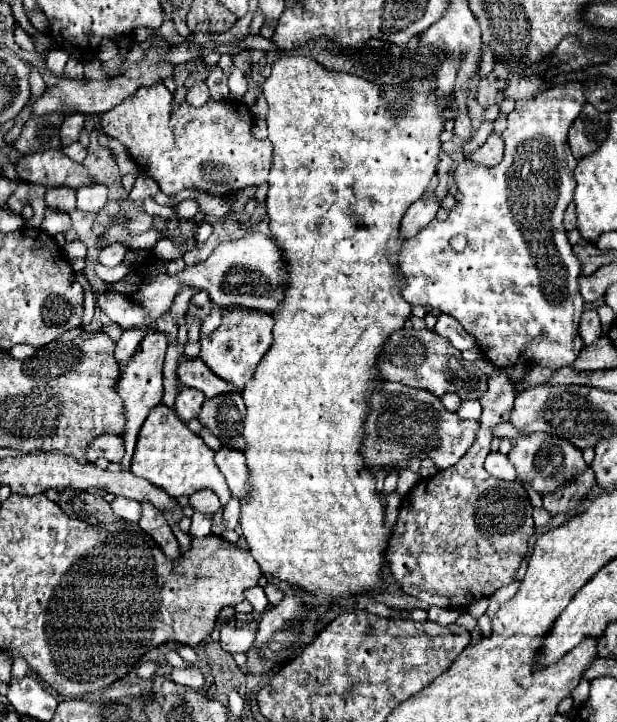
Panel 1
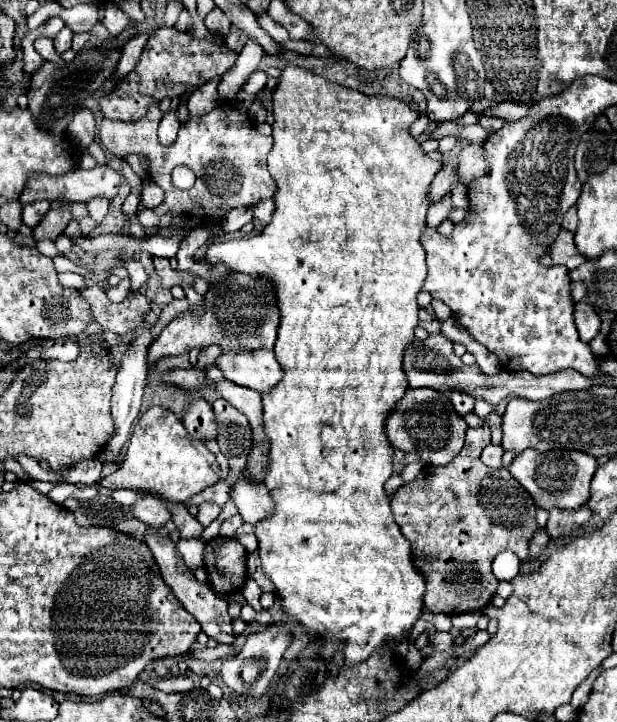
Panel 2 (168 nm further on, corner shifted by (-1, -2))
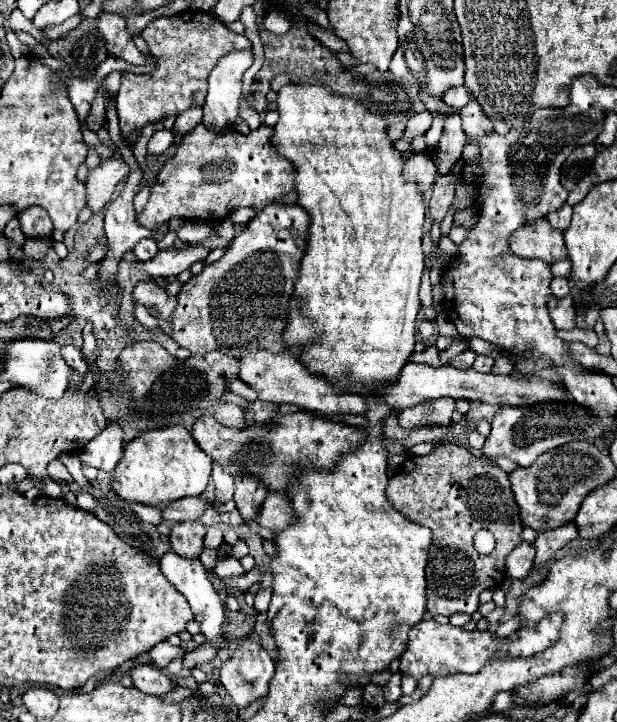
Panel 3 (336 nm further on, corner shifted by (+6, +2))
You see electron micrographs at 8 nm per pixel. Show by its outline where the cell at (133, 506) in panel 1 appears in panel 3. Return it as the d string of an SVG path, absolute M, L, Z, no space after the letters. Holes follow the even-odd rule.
M189 496L189 498L181 498L175 500L173 504L165 504L165 508L161 510L163 520L167 522L183 522L183 520L197 520L203 516L203 512L207 510L207 500L205 496Z

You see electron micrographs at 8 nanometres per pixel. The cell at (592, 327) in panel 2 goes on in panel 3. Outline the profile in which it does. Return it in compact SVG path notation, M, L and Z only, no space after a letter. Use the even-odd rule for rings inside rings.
M565 296L565 298L551 298L549 300L549 316L553 320L553 324L559 330L573 330L577 328L575 324L575 316L577 316L577 306L573 296Z

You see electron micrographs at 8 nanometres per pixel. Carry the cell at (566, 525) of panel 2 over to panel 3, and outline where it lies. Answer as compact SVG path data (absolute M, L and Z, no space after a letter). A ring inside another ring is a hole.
M575 522L563 524L561 528L555 528L555 530L549 530L549 532L539 532L539 536L535 540L535 550L537 550L535 568L539 568L543 562L551 560L555 556L555 552L561 550L573 538L577 538Z

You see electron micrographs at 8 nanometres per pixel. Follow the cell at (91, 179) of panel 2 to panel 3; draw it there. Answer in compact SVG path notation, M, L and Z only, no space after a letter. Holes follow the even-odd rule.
M119 158L103 160L97 168L89 170L85 186L87 186L87 206L93 212L103 210L113 196L113 188L121 178L129 174L129 166Z

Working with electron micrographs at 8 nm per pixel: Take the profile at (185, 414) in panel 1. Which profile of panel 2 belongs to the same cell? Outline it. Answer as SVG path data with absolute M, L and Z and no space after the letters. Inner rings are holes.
M200 396L190 400L182 424L186 426L188 434L192 438L196 438L196 440L206 442L206 440L216 440L218 438L216 416L212 412L212 406L204 398L200 398Z

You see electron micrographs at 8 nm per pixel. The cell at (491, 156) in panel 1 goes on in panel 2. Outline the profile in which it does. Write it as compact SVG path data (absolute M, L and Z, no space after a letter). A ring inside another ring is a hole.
M480 144L466 146L458 156L458 184L466 186L474 178L482 176L484 168L486 168L484 148Z

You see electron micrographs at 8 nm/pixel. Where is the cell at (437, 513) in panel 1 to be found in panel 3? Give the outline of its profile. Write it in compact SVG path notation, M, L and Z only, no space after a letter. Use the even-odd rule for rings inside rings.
M443 444L427 456L415 456L415 458L409 456L401 472L389 478L387 500L407 520L427 526L433 532L433 544L429 550L429 562L425 572L429 614L433 616L435 614L451 616L455 612L473 614L479 608L479 594L485 588L499 586L505 580L505 558L513 552L513 548L517 548L523 542L521 538L523 524L521 524L521 516L517 516L517 502L513 500L513 490L507 472L503 472L497 464L491 464L485 458L475 456L465 446ZM483 528L491 530L497 540L497 546L489 556L479 556L479 552L473 548L473 536Z

